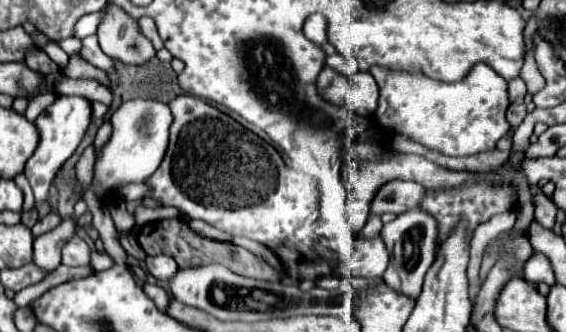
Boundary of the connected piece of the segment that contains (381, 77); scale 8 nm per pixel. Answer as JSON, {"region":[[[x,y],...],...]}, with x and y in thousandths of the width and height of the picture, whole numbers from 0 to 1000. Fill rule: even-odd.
{"region":[[[859,193],[841,199],[816,247],[806,247],[806,253],[767,247],[760,235],[746,235],[746,223],[696,223],[689,211],[675,211],[671,199],[657,199],[654,223],[661,229],[671,265],[668,331],[661,337],[670,380],[686,398],[710,404],[728,428],[746,434],[756,452],[767,452],[788,470],[834,470],[845,458],[873,452],[876,428],[901,392],[890,349],[901,313],[898,247],[890,235],[880,235],[880,223],[873,223],[873,211],[866,211]]]}

